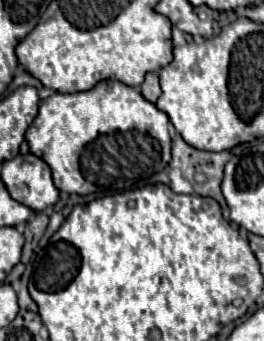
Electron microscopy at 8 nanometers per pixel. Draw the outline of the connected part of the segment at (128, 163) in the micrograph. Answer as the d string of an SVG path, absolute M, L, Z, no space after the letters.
M111 80L99 82L87 92L61 94L55 92L45 98L39 106L39 114L29 126L25 140L35 156L45 160L53 170L55 186L67 194L117 194L133 188L141 188L149 178L167 168L171 160L171 138L169 138L169 116L149 100L141 96L139 90Z

